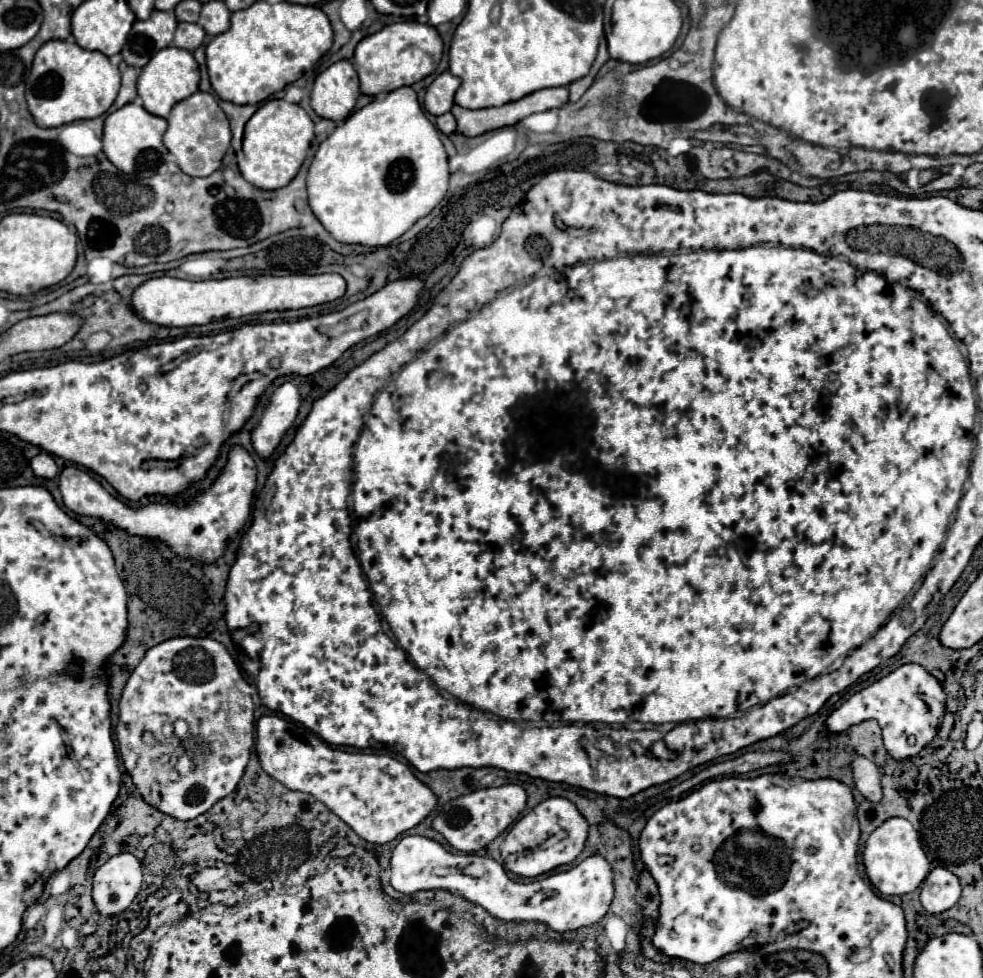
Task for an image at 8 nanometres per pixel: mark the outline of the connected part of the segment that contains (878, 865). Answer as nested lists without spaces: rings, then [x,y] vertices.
[[[892,817],[884,821],[872,835],[866,839],[866,851],[862,855],[866,875],[872,885],[884,895],[904,895],[912,893],[930,873],[930,863],[926,853],[922,851],[916,829],[910,821],[902,817]]]

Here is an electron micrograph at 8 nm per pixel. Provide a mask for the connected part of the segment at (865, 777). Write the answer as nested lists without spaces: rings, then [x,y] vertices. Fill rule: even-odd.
[[[858,753],[854,755],[850,765],[852,765],[852,777],[854,777],[858,791],[870,801],[880,801],[882,785],[880,785],[878,767],[872,761],[868,761],[866,757],[860,757]]]

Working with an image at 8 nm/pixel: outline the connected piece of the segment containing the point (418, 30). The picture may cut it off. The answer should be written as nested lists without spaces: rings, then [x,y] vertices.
[[[400,21],[386,25],[374,35],[364,37],[354,51],[354,69],[360,77],[360,87],[364,95],[390,93],[404,85],[414,85],[430,73],[436,71],[442,57],[442,39],[438,31],[428,23]]]

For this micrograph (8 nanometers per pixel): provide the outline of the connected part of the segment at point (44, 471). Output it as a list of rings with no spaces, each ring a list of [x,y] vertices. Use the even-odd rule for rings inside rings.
[[[40,453],[36,455],[32,461],[30,461],[34,473],[38,477],[44,477],[44,479],[54,479],[58,475],[58,467],[56,467],[56,461],[50,453]]]

